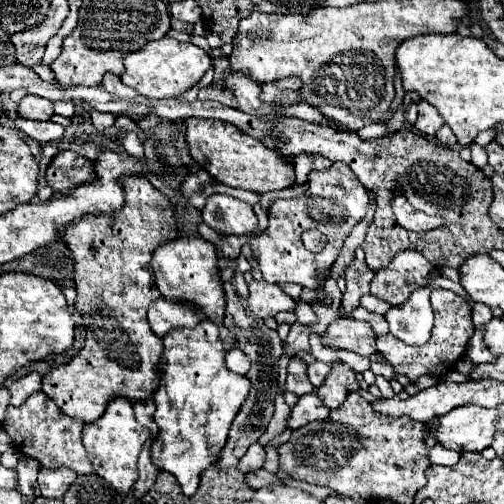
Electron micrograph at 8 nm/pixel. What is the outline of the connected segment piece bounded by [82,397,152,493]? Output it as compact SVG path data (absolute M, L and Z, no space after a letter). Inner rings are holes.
M114 397L106 405L104 415L96 421L84 423L84 429L82 429L84 447L86 447L88 457L92 461L94 473L98 477L102 477L104 481L108 481L120 493L128 493L132 489L132 485L136 483L136 479L138 479L136 461L138 461L138 455L140 455L144 443L150 437L152 437L152 433L134 419L132 403L126 397Z

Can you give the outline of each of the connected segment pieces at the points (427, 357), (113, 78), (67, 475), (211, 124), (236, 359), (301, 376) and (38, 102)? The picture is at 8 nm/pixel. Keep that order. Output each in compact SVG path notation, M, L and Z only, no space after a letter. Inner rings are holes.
M432 289L430 291L430 303L434 307L436 321L434 321L434 329L432 329L432 335L430 335L430 339L428 339L426 345L422 345L422 347L410 347L410 345L404 345L402 341L398 341L396 337L392 337L390 333L376 339L378 351L394 367L394 371L406 375L412 381L418 379L420 375L440 377L440 375L446 375L448 371L452 371L454 363L464 355L466 345L468 345L468 341L470 341L470 337L474 333L472 309L456 293L446 291L446 289Z
M106 73L106 75L104 75L102 87L104 87L108 93L118 95L118 97L124 97L124 99L132 99L132 97L136 97L136 95L138 95L134 89L126 87L126 85L120 81L120 77L118 77L118 75L114 75L114 73Z
M42 467L38 473L40 493L46 499L60 499L66 493L66 489L74 483L74 479L76 479L76 473L68 467L58 467L58 469Z
M186 117L182 123L186 125L186 143L192 159L216 181L254 193L280 191L294 185L294 167L290 163L284 163L278 153L266 149L258 139L246 135L238 127L228 125L220 119L200 117Z
M234 347L232 351L226 353L226 367L228 367L230 371L238 373L238 375L246 375L248 369L250 369L250 361L248 361L248 357L246 357L242 351L238 351L238 349Z
M292 359L288 363L288 379L286 379L286 391L292 391L296 393L298 397L300 395L306 395L306 393L312 393L314 387L312 383L308 381L308 375L306 375L306 363L302 359Z
M26 95L18 105L18 113L26 119L46 121L54 115L54 107L52 107L52 101L48 101L48 99L42 99L36 95Z

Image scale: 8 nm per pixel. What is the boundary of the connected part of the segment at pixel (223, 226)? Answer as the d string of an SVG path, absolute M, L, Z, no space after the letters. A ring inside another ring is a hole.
M210 195L206 201L206 213L202 209L202 219L208 227L218 231L220 235L246 235L246 233L258 231L258 219L256 219L252 207L244 201L238 201L228 195Z

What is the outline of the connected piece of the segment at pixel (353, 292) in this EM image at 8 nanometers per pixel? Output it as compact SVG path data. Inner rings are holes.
M357 258L345 270L346 293L344 293L342 307L344 307L348 317L350 317L352 309L358 307L358 299L369 294L373 277L374 271L365 262L361 262Z

